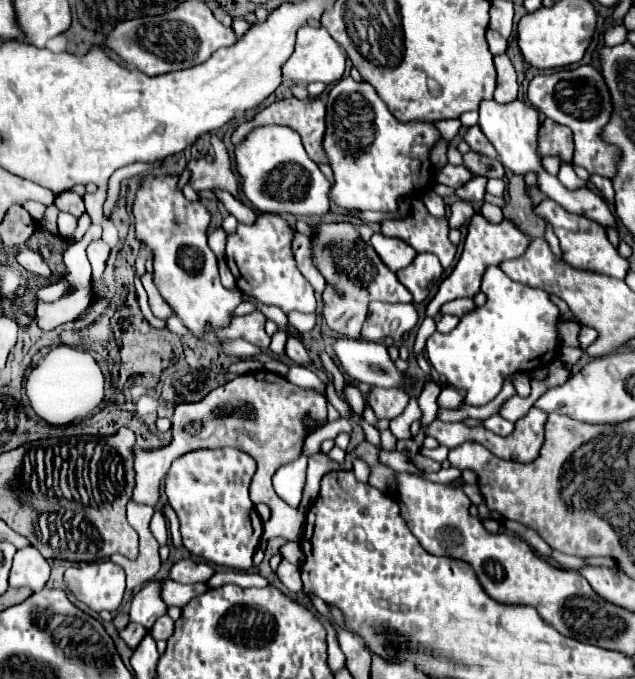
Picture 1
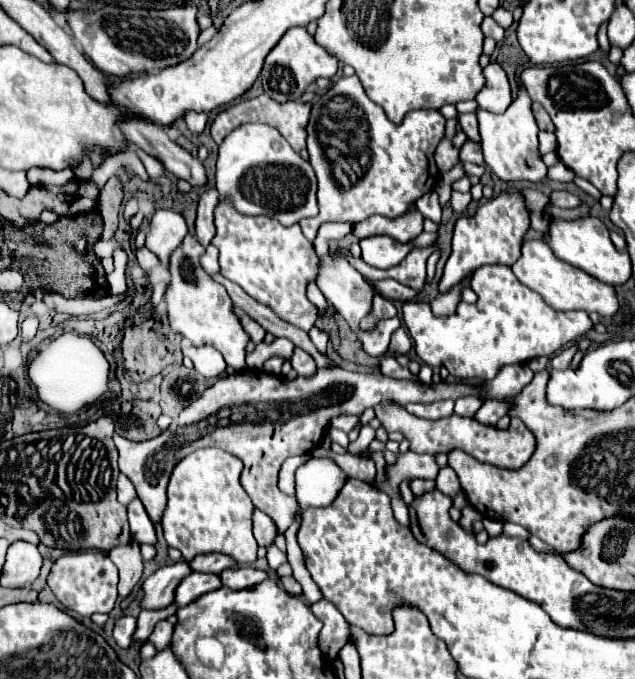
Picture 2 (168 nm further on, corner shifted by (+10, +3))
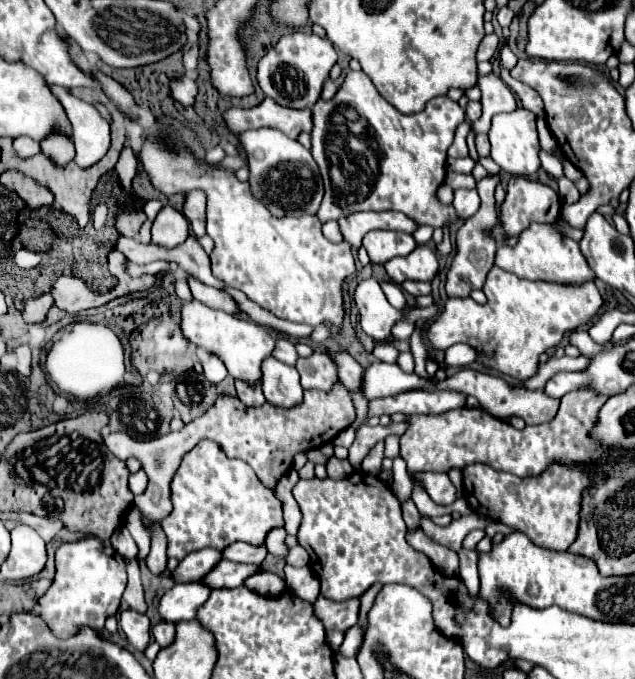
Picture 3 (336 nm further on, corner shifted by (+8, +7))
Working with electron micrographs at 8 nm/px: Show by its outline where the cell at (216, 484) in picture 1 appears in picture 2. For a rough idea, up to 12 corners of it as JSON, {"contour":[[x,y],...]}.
{"contour":[[195,450],[171,474],[167,544],[257,560],[241,460]]}

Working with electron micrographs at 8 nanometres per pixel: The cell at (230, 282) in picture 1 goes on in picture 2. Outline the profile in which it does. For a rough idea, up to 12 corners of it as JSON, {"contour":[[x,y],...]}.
{"contour":[[213,244],[205,248],[201,266],[207,274],[217,274],[217,248]]}

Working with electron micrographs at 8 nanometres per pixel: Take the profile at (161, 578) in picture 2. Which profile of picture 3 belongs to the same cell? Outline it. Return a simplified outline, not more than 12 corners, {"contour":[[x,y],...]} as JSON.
{"contour":[[213,548],[187,554],[171,572],[177,584],[199,582],[221,560]]}

